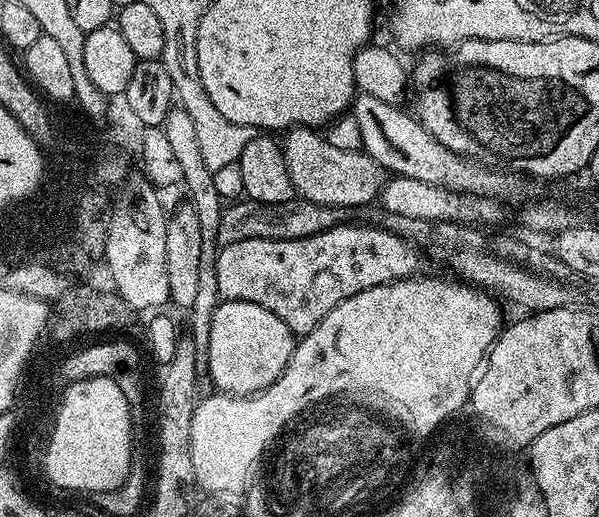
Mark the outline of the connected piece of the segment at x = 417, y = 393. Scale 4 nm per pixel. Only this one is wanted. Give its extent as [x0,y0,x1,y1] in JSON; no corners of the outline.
[189,276,504,494]

